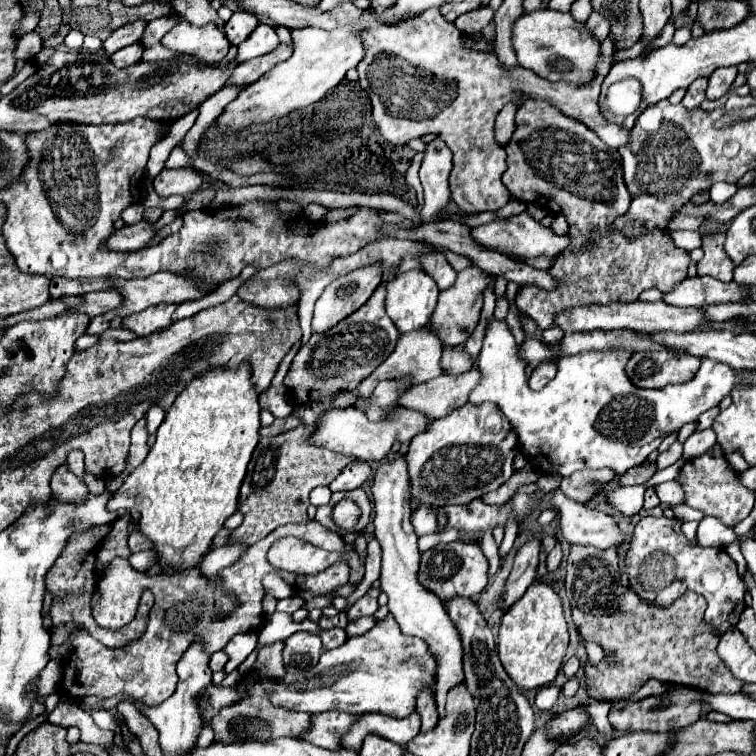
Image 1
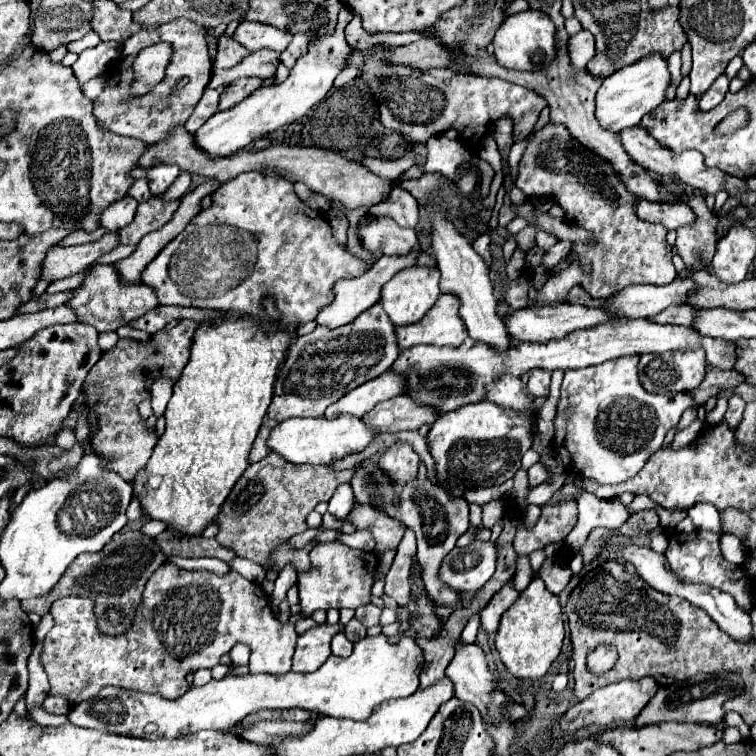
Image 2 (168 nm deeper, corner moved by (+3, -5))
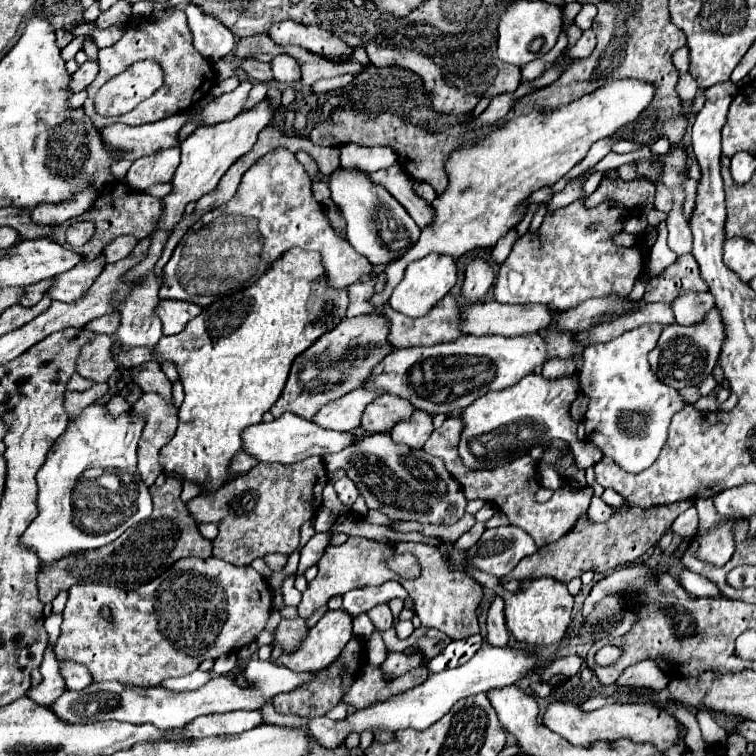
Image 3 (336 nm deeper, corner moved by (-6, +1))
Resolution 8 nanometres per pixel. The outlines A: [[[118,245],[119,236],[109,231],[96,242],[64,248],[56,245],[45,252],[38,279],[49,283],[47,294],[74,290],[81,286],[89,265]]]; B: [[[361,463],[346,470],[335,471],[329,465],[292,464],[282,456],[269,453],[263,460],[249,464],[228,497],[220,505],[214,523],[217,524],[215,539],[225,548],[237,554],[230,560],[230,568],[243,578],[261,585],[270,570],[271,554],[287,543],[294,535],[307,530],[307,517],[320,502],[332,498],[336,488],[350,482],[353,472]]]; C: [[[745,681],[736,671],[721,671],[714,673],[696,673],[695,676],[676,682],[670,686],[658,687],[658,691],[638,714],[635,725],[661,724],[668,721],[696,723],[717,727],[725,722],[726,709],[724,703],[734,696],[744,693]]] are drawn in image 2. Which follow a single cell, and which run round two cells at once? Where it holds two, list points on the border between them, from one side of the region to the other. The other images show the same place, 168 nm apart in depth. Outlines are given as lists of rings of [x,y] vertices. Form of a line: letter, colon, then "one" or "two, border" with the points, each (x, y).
A: two, border (84, 271), (82, 270), (77, 274), (68, 275), (65, 278), (56, 279), (49, 283)
B: two, border (237, 556), (253, 559), (267, 569)
C: one

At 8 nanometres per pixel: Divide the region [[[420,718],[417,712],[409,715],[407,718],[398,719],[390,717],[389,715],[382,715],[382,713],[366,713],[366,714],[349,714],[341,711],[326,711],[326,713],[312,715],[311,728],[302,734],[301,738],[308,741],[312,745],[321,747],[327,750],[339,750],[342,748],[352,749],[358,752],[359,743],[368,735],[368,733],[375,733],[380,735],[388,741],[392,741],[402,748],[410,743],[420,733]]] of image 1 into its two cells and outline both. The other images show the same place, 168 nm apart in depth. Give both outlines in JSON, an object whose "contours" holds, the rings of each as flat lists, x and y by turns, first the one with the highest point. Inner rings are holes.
{"contours":[[[326,711,323,714,312,715,311,728,306,734,302,734,301,738,323,749,342,749,342,738,360,716,341,711]],[[417,712,407,718,398,719,382,713,362,714,353,724,347,735,342,738,342,748,358,752,359,743,368,735,375,733,402,748,420,733,420,718]]]}

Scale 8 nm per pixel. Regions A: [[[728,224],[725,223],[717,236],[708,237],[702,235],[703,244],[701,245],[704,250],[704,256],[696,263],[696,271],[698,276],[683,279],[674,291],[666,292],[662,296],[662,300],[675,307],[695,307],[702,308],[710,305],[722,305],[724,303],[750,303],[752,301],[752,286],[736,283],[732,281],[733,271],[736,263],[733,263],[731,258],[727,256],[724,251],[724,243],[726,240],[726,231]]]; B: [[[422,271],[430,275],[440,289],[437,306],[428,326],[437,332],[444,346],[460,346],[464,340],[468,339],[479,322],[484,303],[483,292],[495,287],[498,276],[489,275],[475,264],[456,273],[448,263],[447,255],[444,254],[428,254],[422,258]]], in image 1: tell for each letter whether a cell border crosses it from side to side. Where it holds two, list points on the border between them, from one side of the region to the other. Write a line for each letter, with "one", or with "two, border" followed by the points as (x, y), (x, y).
A: two, border (698, 276), (709, 275), (719, 280), (731, 280)
B: two, border (457, 273), (452, 284), (440, 291)

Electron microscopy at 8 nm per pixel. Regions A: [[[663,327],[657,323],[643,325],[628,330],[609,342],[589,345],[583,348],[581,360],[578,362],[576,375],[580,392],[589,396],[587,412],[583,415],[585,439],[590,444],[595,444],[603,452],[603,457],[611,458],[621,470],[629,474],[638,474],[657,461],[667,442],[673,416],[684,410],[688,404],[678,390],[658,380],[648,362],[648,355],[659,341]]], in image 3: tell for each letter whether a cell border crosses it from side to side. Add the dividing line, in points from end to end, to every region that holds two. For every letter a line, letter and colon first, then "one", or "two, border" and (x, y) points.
A: one

